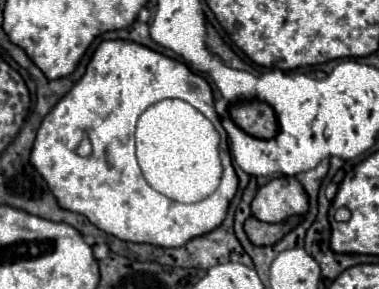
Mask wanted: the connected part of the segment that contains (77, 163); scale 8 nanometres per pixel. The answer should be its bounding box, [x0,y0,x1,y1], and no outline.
[30,40,238,248]

